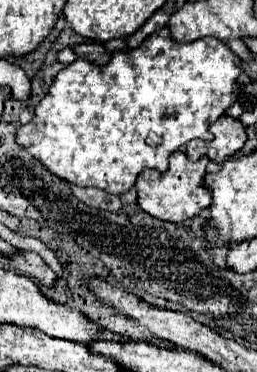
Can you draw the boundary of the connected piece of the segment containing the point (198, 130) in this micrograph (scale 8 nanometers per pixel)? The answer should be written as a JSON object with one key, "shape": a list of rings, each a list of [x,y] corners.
{"shape":[[[160,28],[140,48],[114,52],[106,66],[78,58],[60,70],[46,96],[34,108],[34,118],[16,132],[16,140],[48,172],[70,184],[94,186],[108,194],[124,194],[134,186],[136,176],[144,168],[166,172],[170,154],[186,142],[194,138],[212,140],[208,128],[234,104],[240,92],[240,74],[240,58],[223,41],[206,37],[190,44],[178,44],[166,28]]]}

